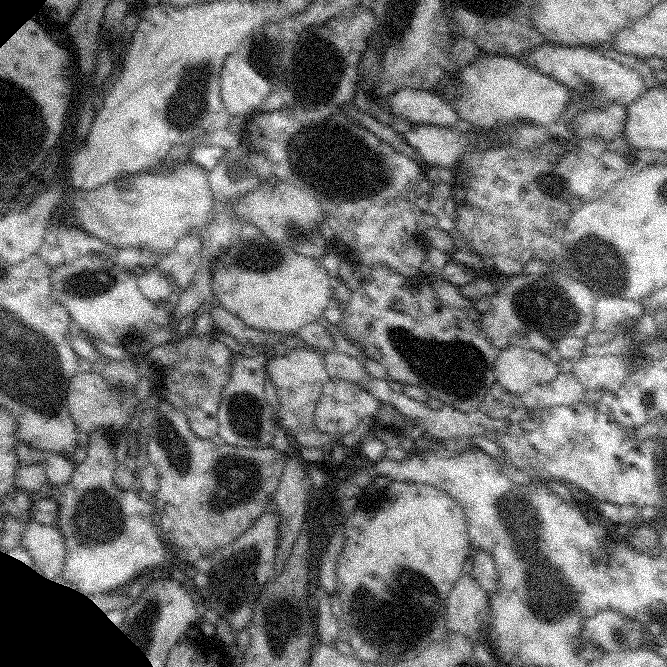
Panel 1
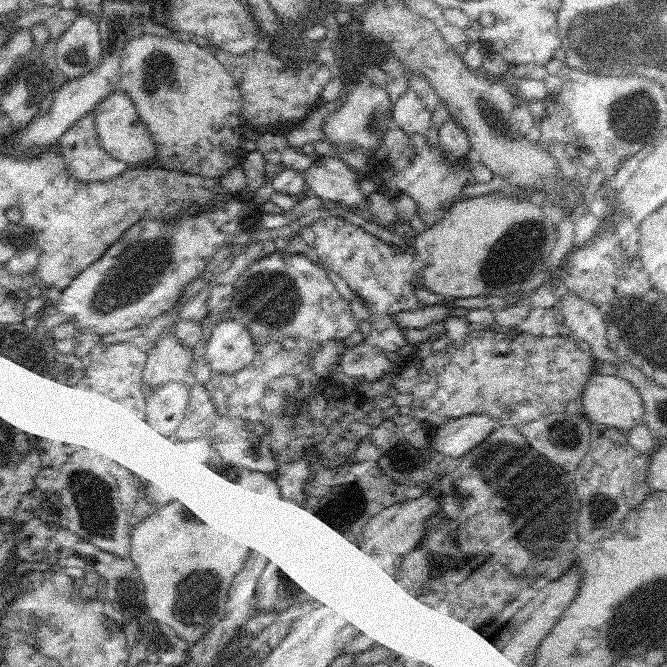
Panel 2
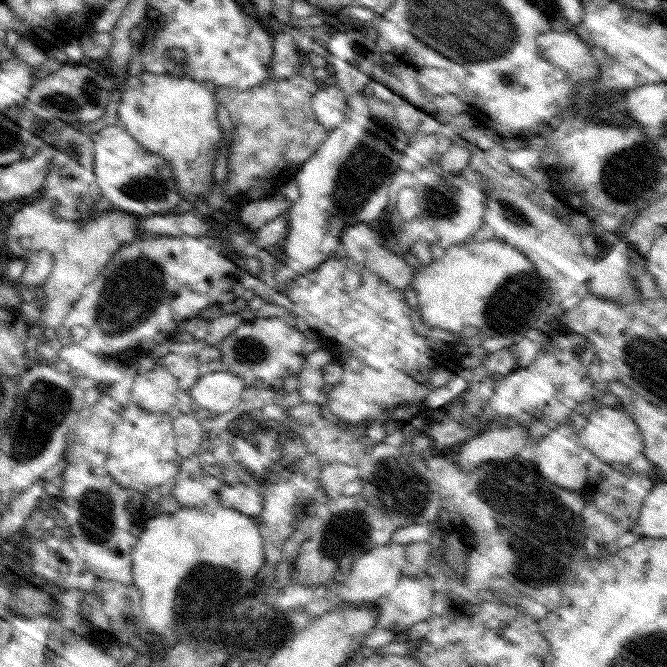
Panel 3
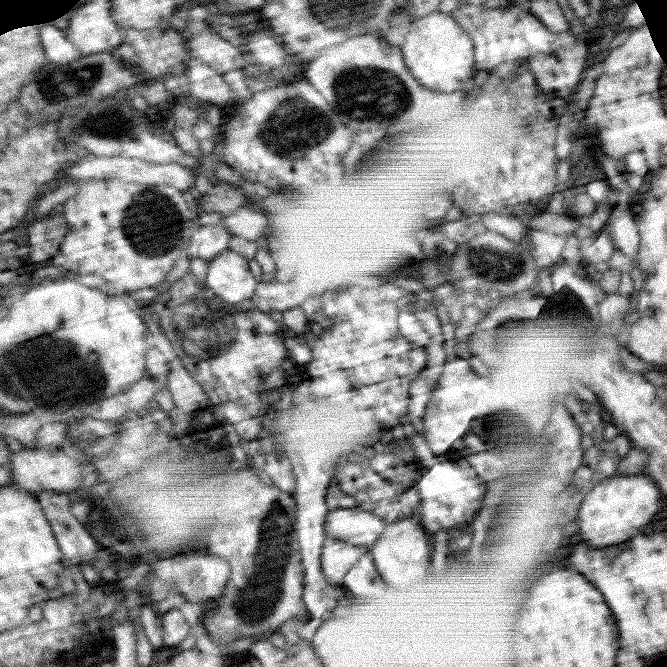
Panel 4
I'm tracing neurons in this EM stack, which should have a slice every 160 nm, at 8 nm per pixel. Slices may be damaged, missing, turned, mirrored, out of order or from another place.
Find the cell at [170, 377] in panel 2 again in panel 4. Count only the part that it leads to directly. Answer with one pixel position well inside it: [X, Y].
[224, 199]

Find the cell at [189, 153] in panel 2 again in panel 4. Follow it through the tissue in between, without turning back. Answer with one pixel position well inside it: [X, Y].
[438, 53]

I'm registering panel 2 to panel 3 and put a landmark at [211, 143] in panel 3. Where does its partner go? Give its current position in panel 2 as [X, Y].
[219, 97]

